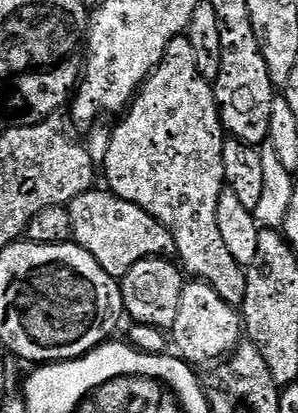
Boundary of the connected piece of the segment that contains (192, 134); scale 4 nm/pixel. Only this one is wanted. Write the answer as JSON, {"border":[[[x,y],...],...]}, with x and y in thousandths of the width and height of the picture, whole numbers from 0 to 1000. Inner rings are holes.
{"border":[[[634,87],[584,90],[577,104],[564,104],[544,155],[480,201],[409,288],[356,351],[352,455],[430,492],[456,492],[564,550],[597,600],[591,622],[607,649],[641,673],[708,690],[772,738],[809,741],[826,714],[832,661],[815,642],[779,627],[765,598],[752,598],[752,579],[738,579],[738,540],[725,535],[738,472],[762,455],[752,424],[752,346],[762,334],[715,203],[671,182],[671,162],[658,162],[658,121]]]}

